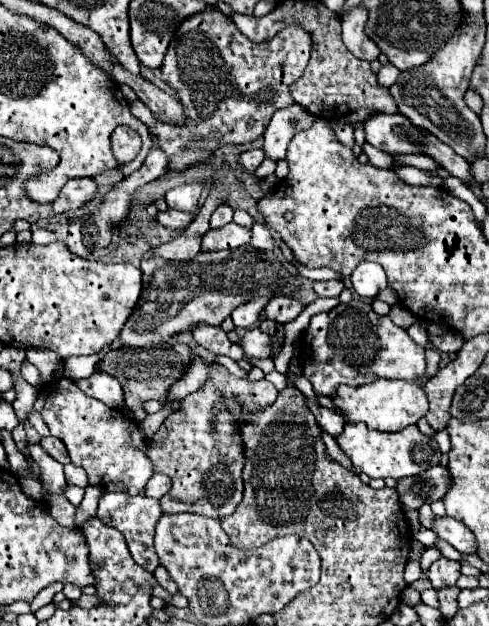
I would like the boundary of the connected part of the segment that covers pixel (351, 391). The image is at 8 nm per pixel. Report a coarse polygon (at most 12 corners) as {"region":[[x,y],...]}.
{"region":[[416,383],[340,385],[332,403],[348,423],[402,431],[428,413]]}

